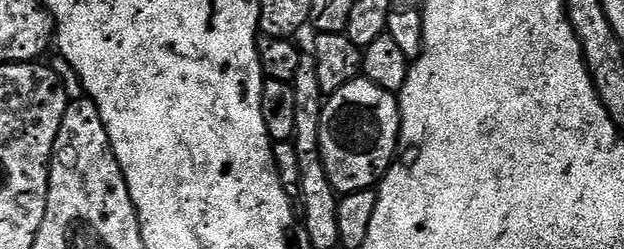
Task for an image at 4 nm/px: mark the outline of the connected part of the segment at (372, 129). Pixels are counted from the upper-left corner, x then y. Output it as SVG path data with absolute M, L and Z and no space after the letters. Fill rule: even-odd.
M358 78L347 82L324 101L321 109L321 157L334 192L358 192L380 185L401 137L401 105L394 93L375 86L375 82Z

